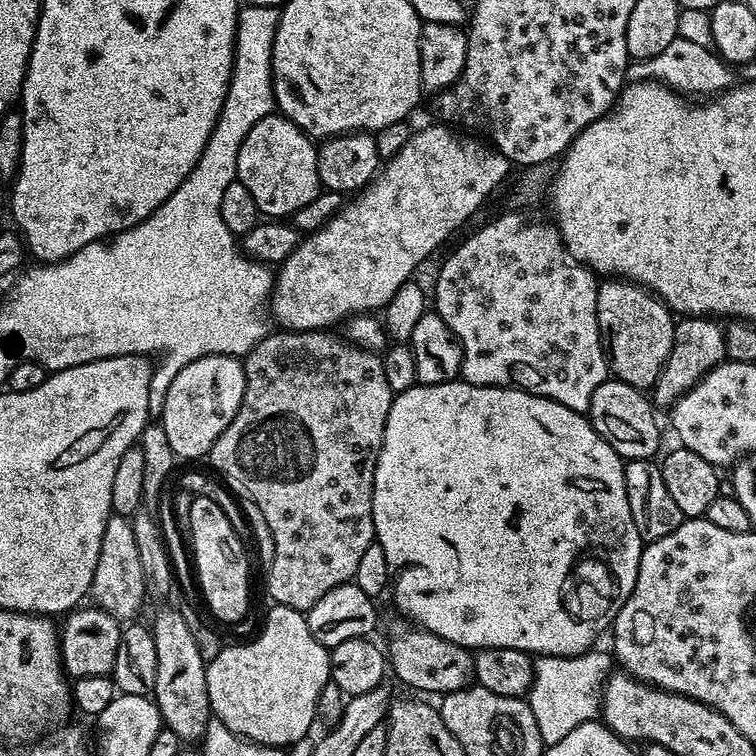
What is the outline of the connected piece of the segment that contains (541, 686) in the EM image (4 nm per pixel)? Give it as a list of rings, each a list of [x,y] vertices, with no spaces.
[[[589,650],[581,656],[542,656],[535,661],[536,673],[526,699],[530,710],[534,710],[534,722],[538,722],[538,734],[542,734],[544,745],[562,742],[574,726],[601,715],[604,684],[614,671],[614,660],[609,653],[608,657],[596,651]]]

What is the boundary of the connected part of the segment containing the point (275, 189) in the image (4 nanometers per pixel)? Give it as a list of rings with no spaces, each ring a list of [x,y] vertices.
[[[279,114],[267,116],[246,134],[242,150],[238,150],[236,179],[250,190],[254,202],[258,202],[258,210],[265,217],[291,218],[322,191],[317,151],[313,137],[307,136],[297,124]]]

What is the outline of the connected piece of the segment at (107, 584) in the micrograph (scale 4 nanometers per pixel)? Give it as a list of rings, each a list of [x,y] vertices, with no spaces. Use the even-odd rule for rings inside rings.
[[[109,516],[106,530],[102,534],[102,550],[98,554],[98,566],[94,566],[94,578],[90,596],[95,607],[101,608],[115,620],[132,622],[137,619],[140,607],[146,600],[146,585],[142,562],[138,555],[138,541],[134,538],[132,521],[126,516]]]

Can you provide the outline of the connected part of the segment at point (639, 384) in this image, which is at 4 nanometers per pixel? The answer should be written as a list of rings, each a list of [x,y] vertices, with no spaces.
[[[608,278],[596,289],[596,313],[600,341],[604,344],[611,375],[641,390],[655,388],[674,342],[676,320],[672,309],[641,285]]]

